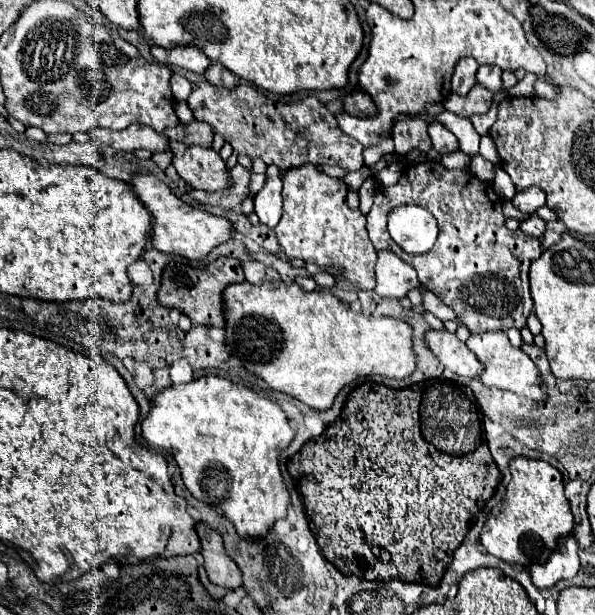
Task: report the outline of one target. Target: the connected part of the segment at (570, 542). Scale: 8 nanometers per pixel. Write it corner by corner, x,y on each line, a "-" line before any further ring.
573,535
561,539
557,551
553,551
553,555
545,565
529,567
533,585
539,591
551,589
561,579
575,577
577,571
579,571
579,557
577,557
577,541

